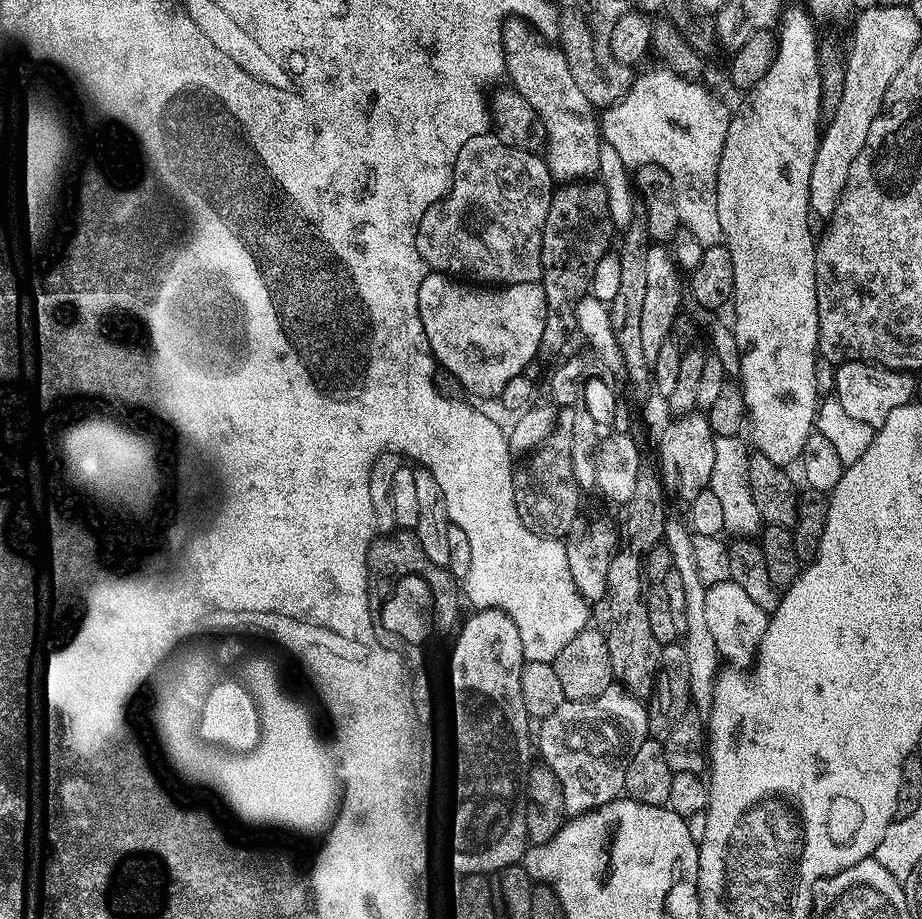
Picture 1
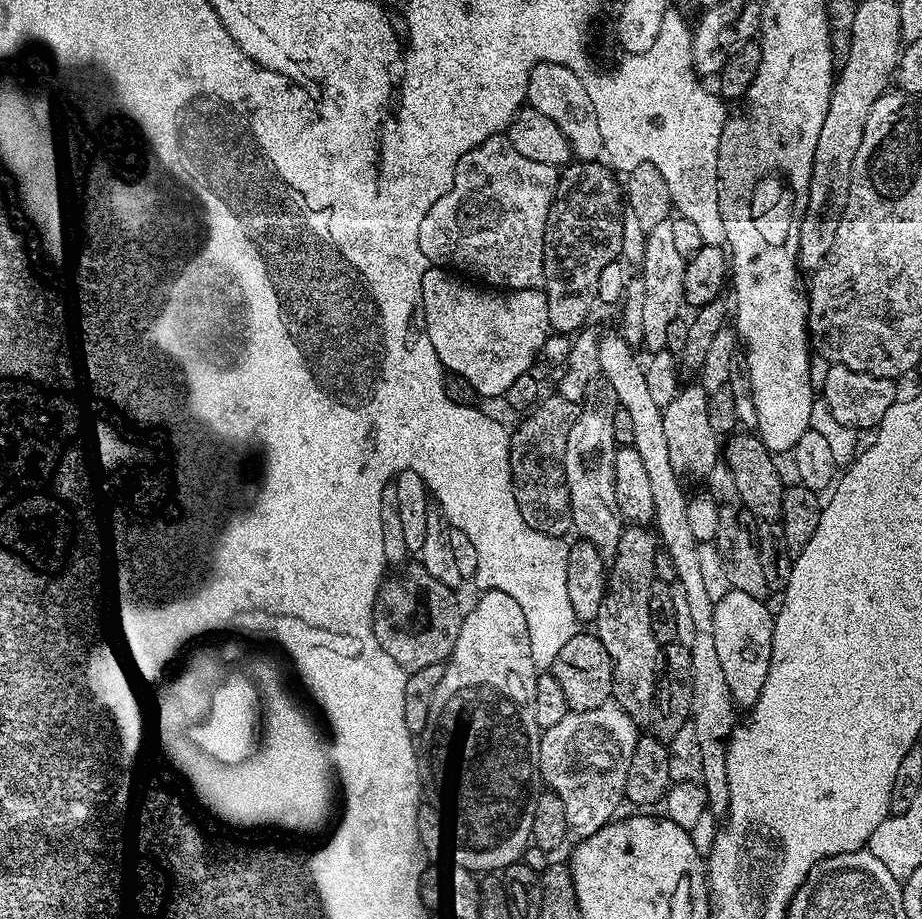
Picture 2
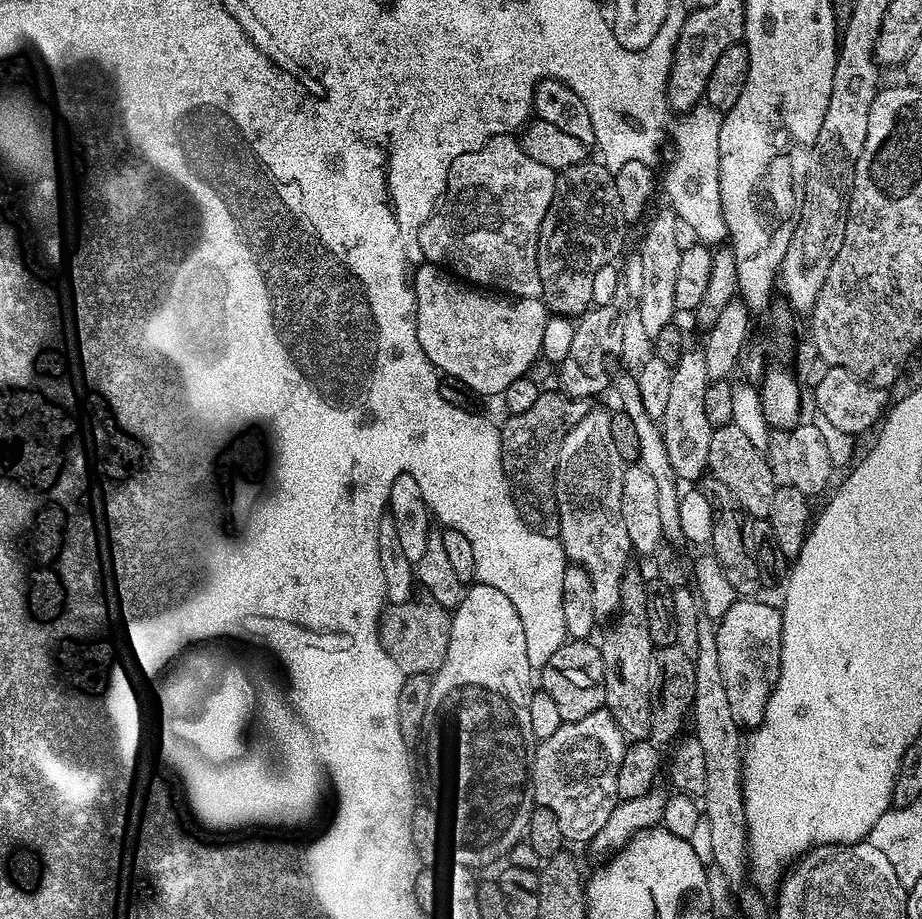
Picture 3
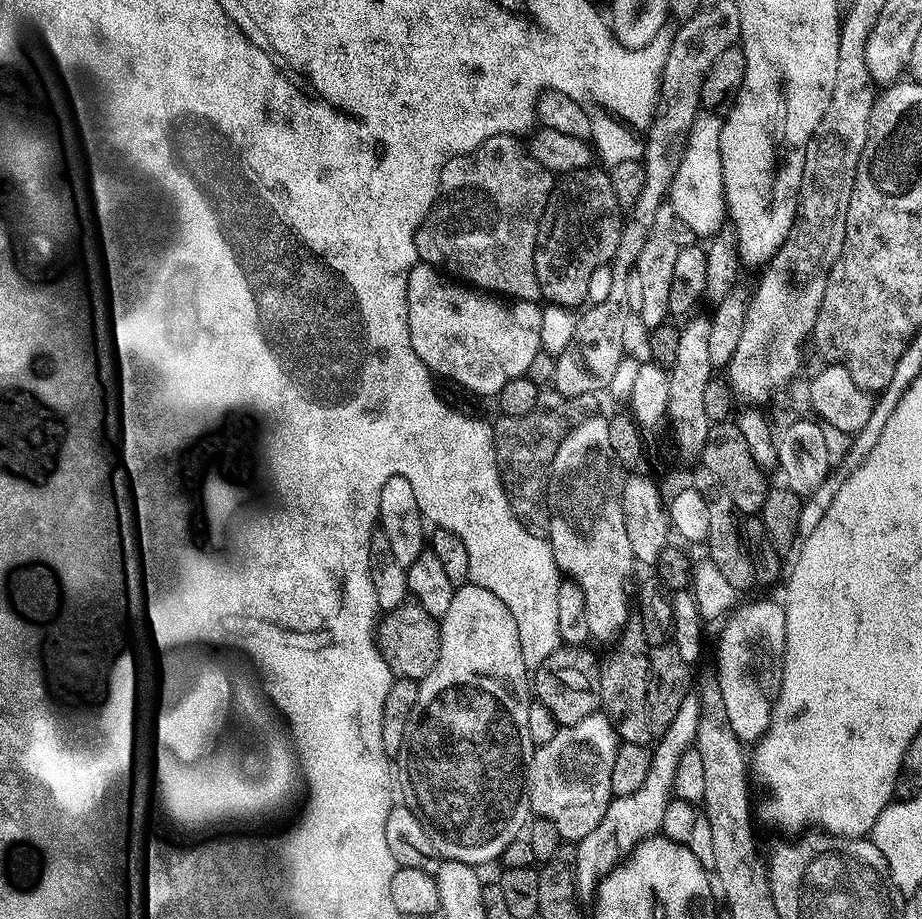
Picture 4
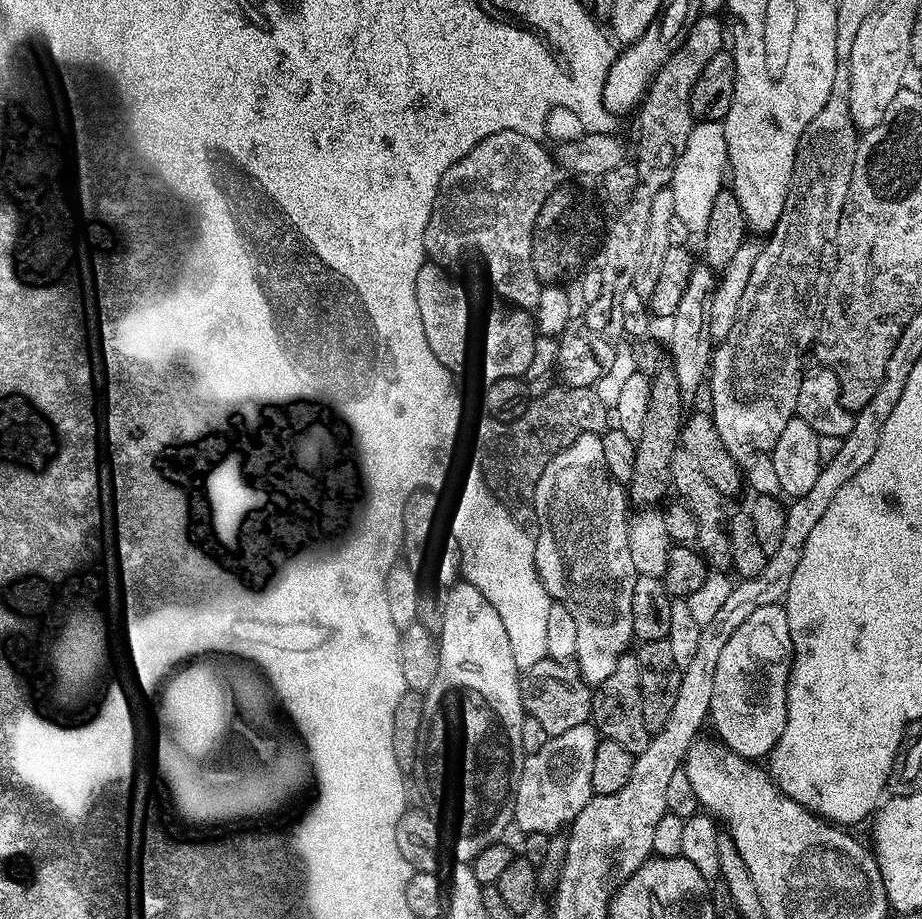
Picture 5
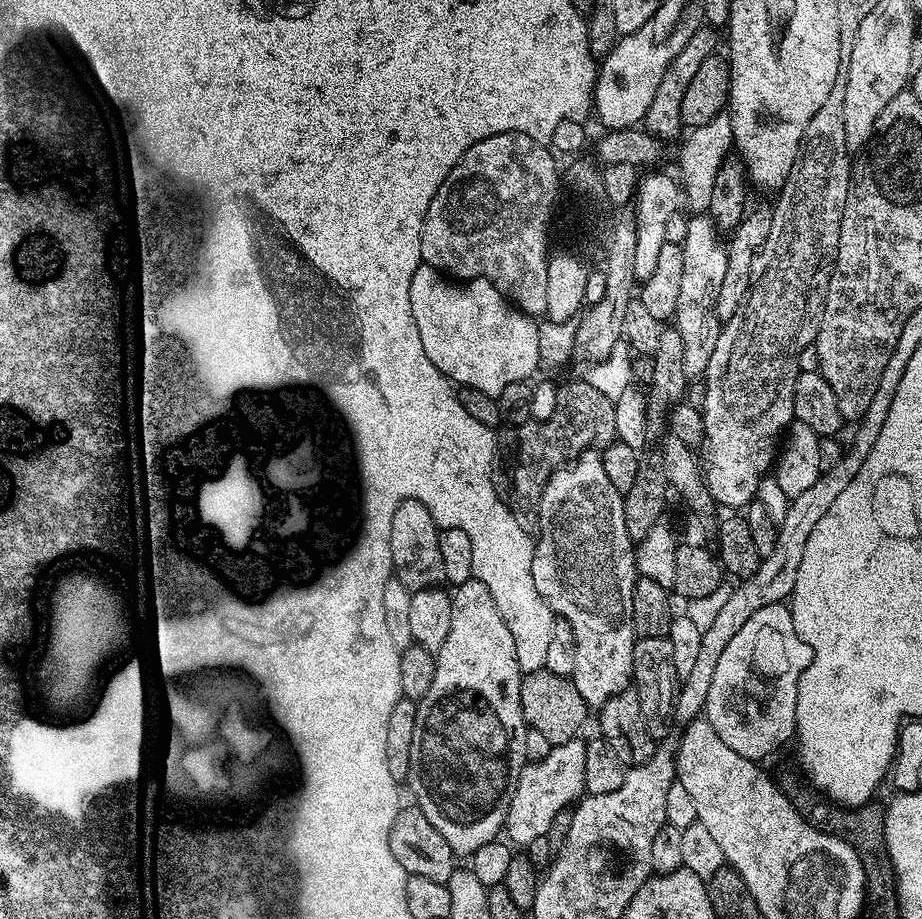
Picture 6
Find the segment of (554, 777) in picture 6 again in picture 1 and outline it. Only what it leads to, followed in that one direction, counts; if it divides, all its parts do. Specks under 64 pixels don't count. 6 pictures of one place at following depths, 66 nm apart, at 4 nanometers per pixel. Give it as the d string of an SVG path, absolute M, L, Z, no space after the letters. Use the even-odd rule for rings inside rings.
M613 686L592 700L564 700L554 714L539 721L538 756L564 788L569 817L606 806L624 792L626 766L630 766L638 746L649 739L649 709L640 704L637 697Z

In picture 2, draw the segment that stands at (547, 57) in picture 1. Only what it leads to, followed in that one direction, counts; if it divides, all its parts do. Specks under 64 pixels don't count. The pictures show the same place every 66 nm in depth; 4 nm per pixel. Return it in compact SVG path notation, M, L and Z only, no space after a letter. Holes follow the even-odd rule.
M535 64L528 78L527 103L534 110L546 114L558 130L566 136L577 161L599 161L604 156L602 130L598 127L598 114L584 84L569 68L561 64Z

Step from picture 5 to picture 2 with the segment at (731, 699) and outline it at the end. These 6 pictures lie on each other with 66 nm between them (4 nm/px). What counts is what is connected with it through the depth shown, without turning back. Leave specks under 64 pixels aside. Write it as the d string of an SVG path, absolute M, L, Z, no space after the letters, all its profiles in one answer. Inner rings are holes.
M735 590L714 603L714 642L718 659L726 674L726 686L730 686L733 705L744 707L744 710L751 709L758 702L762 686L770 674L776 622L773 609L766 605L764 600Z

